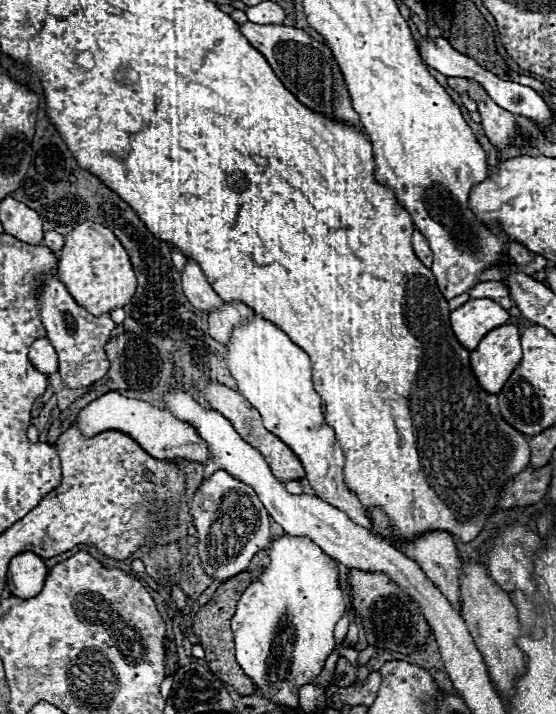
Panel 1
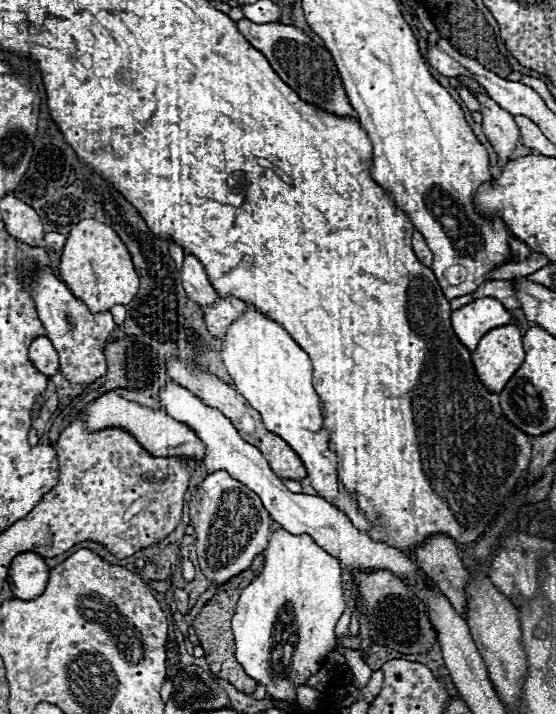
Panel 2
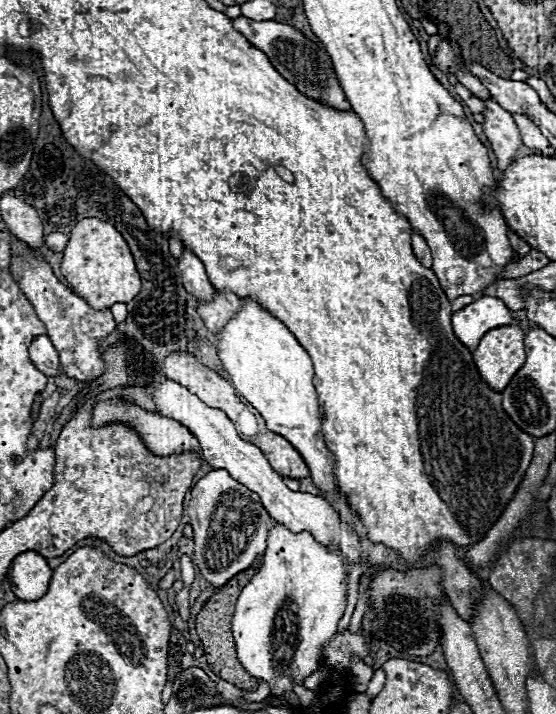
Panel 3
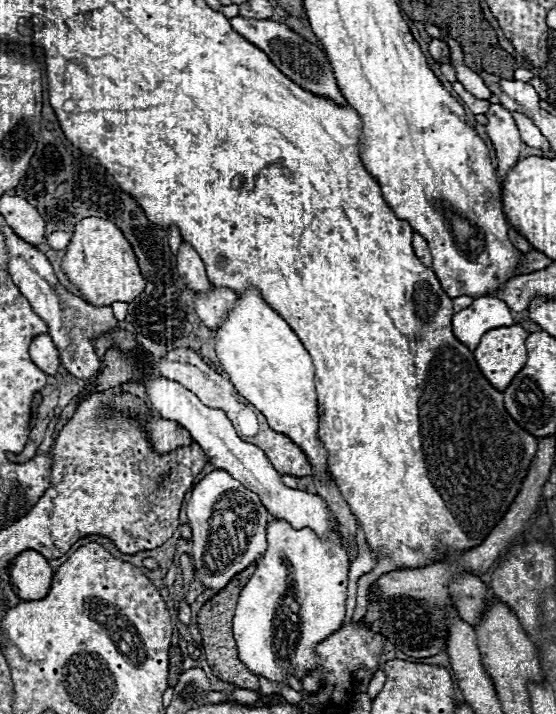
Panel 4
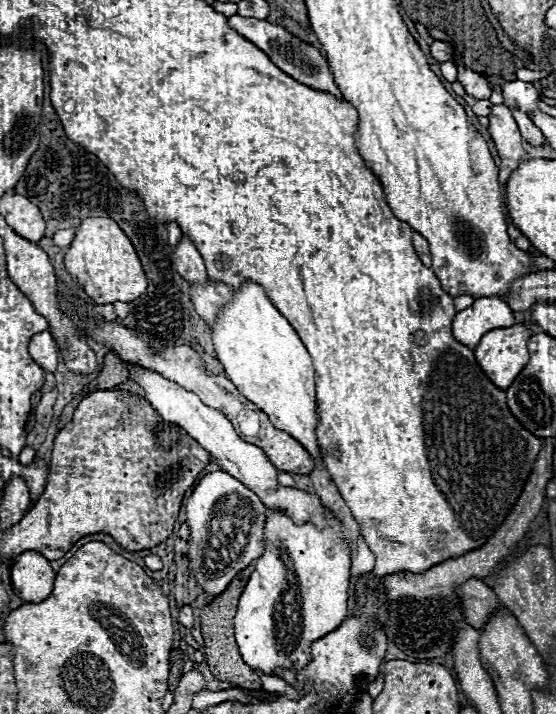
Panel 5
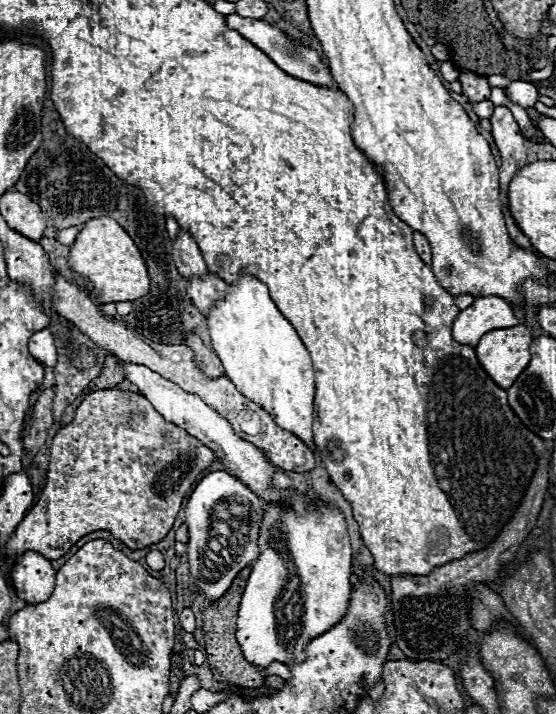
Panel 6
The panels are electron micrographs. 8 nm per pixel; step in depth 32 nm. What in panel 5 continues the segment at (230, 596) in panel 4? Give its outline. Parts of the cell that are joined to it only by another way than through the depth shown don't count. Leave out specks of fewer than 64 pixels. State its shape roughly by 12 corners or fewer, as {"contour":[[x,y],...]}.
{"contour":[[254,566],[200,612],[212,674],[260,690],[260,674],[238,652],[234,614]]}

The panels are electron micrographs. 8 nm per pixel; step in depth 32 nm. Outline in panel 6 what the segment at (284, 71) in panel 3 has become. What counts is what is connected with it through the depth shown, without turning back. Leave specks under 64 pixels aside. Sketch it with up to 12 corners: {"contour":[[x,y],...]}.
{"contour":[[238,14],[228,28],[266,52],[286,74],[338,90],[314,48],[280,28]]}

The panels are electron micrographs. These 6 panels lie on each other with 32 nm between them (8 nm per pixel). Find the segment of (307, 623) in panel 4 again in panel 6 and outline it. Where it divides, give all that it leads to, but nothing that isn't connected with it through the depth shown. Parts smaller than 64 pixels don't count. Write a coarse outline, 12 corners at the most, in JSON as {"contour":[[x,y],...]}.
{"contour":[[322,498],[264,506],[240,598],[244,658],[304,662],[350,600],[352,548]]}

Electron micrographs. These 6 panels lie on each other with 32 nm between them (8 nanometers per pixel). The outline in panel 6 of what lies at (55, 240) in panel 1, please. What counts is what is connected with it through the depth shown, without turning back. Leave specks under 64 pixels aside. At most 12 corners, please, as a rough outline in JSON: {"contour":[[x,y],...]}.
{"contour":[[82,226],[60,230],[56,240],[64,246],[72,246]]}

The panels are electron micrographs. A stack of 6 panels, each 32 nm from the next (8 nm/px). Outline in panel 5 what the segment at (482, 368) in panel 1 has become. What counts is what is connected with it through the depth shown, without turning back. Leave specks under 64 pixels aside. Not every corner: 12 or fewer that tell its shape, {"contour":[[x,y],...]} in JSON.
{"contour":[[516,324],[482,336],[474,354],[506,390],[528,364],[530,330]]}

